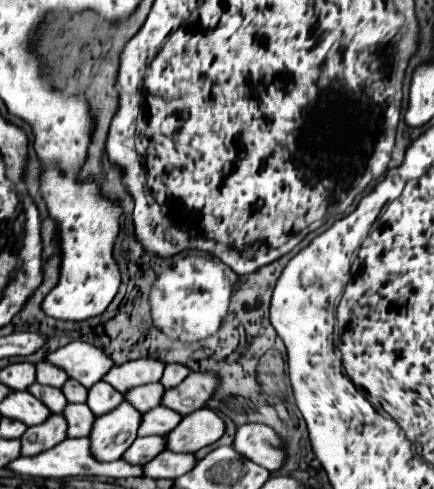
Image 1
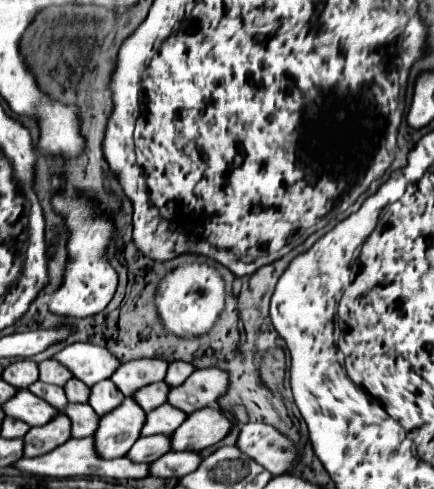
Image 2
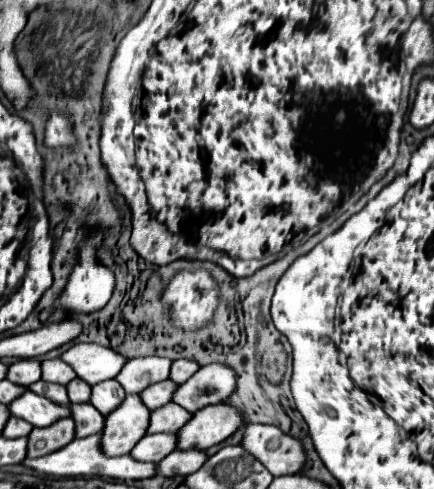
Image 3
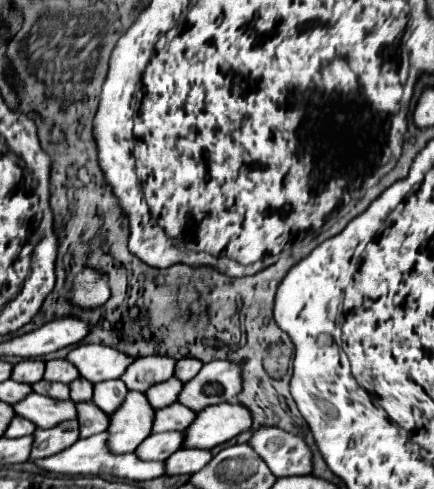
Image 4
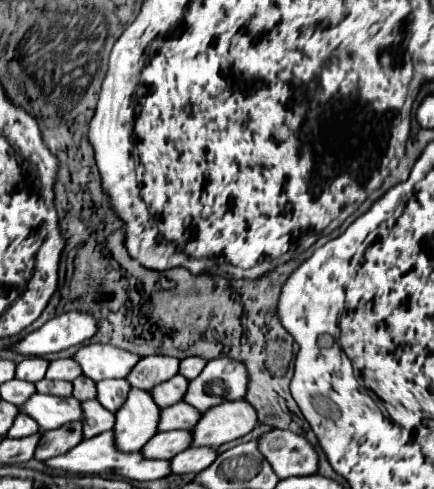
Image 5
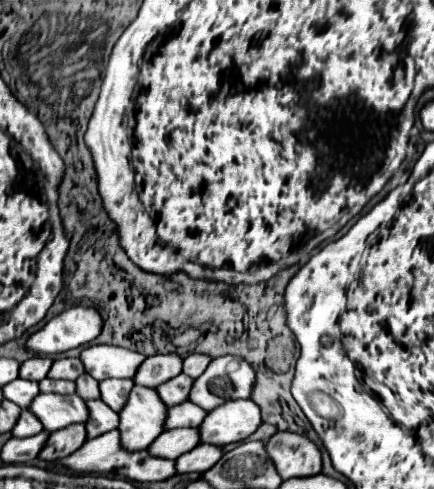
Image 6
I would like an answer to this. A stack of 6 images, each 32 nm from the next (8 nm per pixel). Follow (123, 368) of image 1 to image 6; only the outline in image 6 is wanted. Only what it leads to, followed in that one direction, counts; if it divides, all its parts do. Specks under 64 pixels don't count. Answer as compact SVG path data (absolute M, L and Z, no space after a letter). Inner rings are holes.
M156 354L150 356L136 372L134 384L142 386L160 386L168 382L170 378L178 376L182 372L182 358L176 354Z

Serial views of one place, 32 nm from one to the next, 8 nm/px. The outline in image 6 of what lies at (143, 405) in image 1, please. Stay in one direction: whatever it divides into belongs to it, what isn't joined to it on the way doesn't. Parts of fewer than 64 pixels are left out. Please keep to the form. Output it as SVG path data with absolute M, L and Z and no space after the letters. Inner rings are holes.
M178 374L176 378L160 384L158 392L160 392L160 398L168 406L176 406L176 404L182 404L188 400L192 384L194 384L194 378L190 378L188 374Z

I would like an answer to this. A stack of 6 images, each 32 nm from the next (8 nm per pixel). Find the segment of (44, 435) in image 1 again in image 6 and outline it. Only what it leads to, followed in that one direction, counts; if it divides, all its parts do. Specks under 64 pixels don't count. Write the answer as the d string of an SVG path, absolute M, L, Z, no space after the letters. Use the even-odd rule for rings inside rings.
M72 424L68 428L52 432L46 448L40 452L42 460L58 460L64 456L70 456L76 452L76 448L82 448L86 442L86 428L84 424Z

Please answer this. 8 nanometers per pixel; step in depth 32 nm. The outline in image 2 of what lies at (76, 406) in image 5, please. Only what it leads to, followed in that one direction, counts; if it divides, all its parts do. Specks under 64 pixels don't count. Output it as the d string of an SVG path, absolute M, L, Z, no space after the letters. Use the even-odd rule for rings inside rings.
M20 390L14 398L10 398L6 404L2 404L6 416L24 420L30 426L44 426L50 420L54 420L58 414L64 414L64 410L52 408L46 400L34 396L30 390Z

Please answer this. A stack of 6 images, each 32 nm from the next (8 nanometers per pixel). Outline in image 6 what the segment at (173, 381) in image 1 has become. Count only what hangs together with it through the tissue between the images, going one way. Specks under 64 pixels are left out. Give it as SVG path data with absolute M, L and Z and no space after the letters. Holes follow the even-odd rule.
M190 354L184 360L184 374L196 378L196 376L204 374L204 368L208 368L210 362L212 362L212 358L208 354Z

